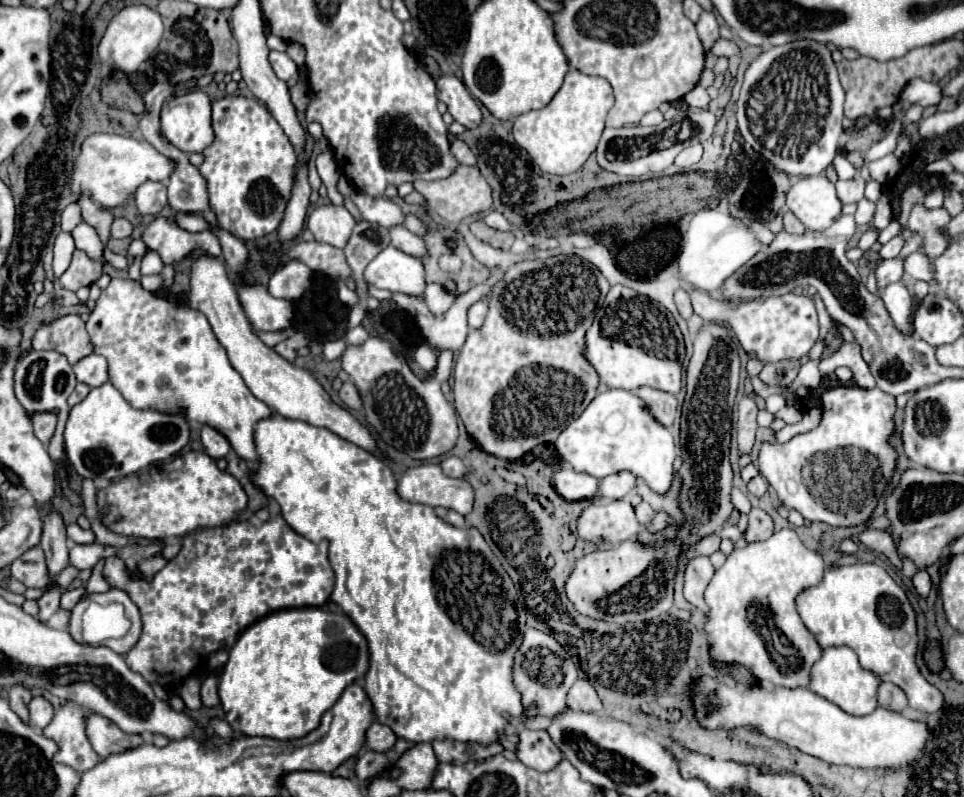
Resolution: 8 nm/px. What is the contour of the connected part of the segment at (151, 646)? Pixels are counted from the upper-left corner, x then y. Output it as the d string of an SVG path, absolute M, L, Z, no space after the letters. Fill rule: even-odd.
M277 514L259 526L249 520L241 520L183 536L181 552L173 560L169 560L163 570L153 574L151 580L133 576L135 572L131 572L119 556L105 558L103 576L107 578L109 586L125 590L131 600L135 600L143 616L143 634L139 642L127 652L127 666L139 672L149 684L165 686L181 683L197 666L198 660L190 656L193 652L197 656L207 656L217 650L231 650L235 640L247 626L271 612L285 608L323 606L331 598L335 586L335 572L329 564L327 548L327 540L313 544L311 540L297 534L283 520L283 516ZM176 660L185 660L182 669L178 668L177 672Z

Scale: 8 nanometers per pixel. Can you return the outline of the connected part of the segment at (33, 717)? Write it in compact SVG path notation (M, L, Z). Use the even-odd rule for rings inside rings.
M35 696L29 702L29 722L35 728L45 728L53 718L53 706L49 700L45 700L43 696Z

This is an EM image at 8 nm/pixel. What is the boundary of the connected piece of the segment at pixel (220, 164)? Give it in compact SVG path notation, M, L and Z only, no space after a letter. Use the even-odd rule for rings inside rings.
M225 96L213 102L213 130L215 140L203 150L205 162L199 172L207 180L209 202L219 224L245 242L271 234L279 226L291 196L291 184L295 178L295 150L287 144L287 136L283 136L283 130L267 112L265 104L253 96Z

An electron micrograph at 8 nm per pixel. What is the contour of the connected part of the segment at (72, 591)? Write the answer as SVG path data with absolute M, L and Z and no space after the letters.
M79 586L79 588L69 588L69 590L61 596L61 608L71 610L71 608L79 602L79 598L83 598L83 596L85 596L85 586Z

